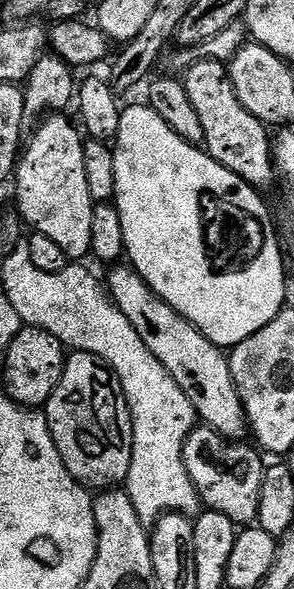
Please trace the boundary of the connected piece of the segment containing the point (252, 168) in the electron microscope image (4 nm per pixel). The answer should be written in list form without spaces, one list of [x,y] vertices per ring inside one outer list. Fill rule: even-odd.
[[[198,59],[198,62],[187,71],[184,84],[196,115],[204,126],[205,150],[216,163],[228,167],[240,179],[259,191],[275,188],[276,170],[274,168],[274,146],[271,130],[252,111],[244,108],[244,103],[236,99],[232,87],[230,70],[223,62],[213,59]],[[271,133],[271,137],[270,137]]]

